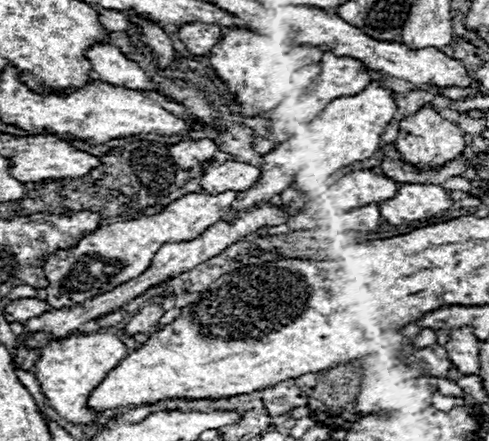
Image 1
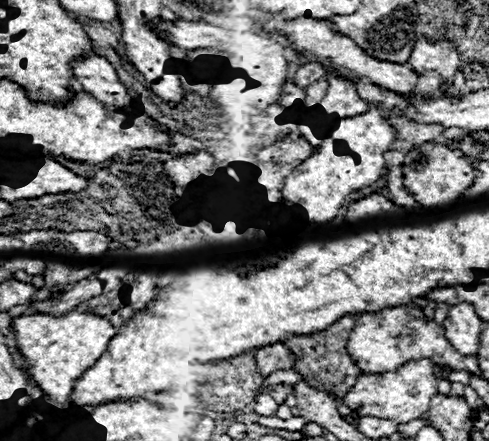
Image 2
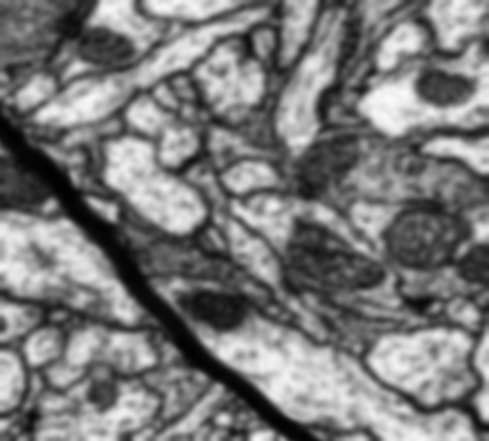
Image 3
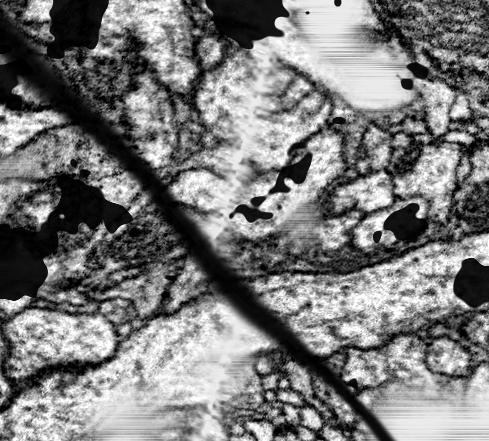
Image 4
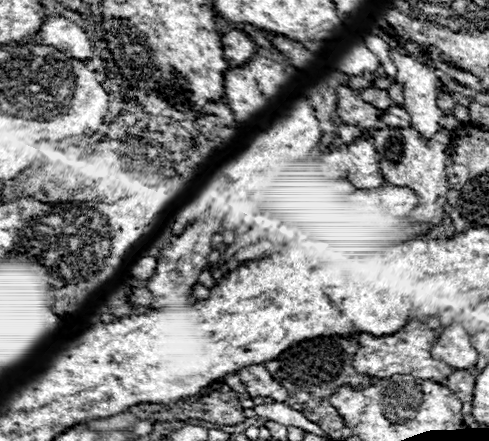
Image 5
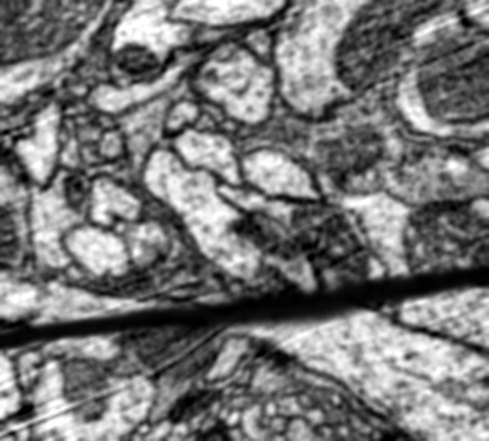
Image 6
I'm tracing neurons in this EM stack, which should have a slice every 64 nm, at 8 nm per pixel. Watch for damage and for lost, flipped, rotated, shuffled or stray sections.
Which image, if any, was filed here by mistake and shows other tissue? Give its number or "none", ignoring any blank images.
none

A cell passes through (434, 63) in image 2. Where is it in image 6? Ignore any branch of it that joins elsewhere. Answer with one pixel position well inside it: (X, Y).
(38, 156)

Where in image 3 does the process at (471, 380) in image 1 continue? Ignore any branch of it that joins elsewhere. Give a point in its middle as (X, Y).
(128, 352)

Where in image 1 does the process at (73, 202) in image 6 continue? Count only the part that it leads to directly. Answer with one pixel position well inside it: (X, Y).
(424, 139)

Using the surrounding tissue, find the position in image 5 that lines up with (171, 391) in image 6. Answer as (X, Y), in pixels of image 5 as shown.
(316, 399)

